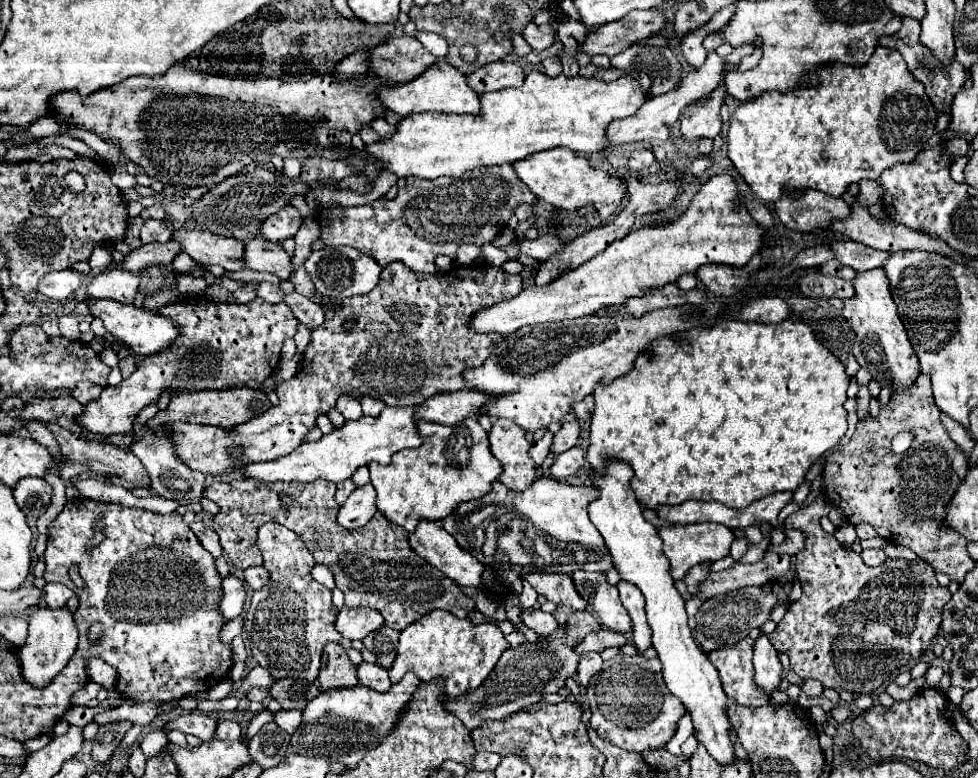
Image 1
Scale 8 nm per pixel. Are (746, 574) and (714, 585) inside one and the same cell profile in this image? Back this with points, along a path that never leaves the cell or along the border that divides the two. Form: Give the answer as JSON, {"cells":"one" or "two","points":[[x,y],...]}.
{"cells":"one","points":[[746,577]]}

